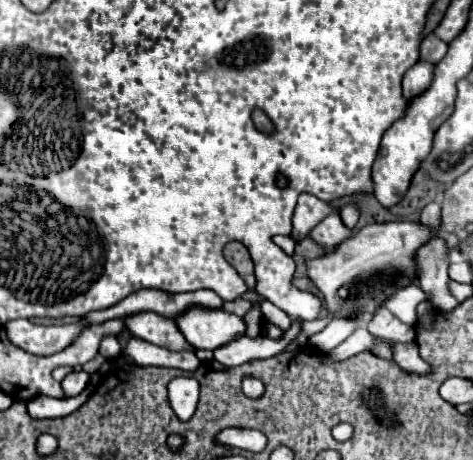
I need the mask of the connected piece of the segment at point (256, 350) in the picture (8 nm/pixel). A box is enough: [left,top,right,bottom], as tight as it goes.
[213,323,299,365]

